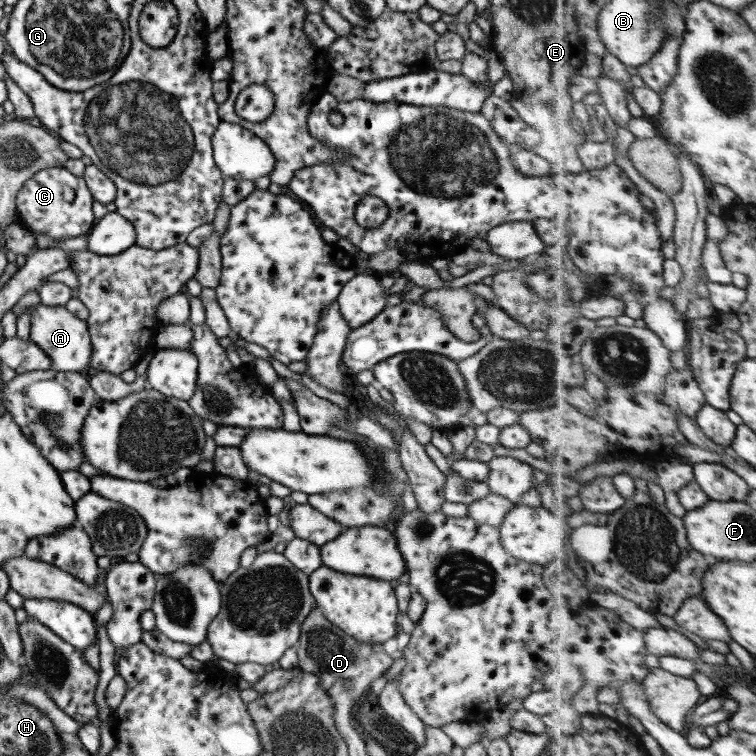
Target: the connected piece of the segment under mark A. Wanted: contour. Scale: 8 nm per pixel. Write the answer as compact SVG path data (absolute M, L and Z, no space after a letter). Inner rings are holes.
M37 304L29 310L30 330L28 340L33 341L48 357L50 368L56 372L78 372L88 376L91 358L91 339L86 321L75 318L64 306L43 306Z

